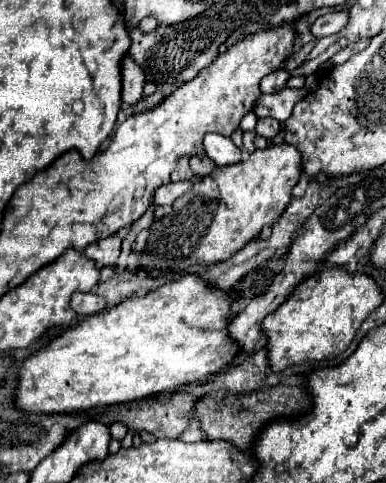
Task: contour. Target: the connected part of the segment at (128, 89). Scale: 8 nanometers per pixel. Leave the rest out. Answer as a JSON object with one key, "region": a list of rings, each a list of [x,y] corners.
{"region":[[[126,56],[122,62],[122,102],[128,106],[140,102],[142,86],[144,86],[144,72],[140,72],[140,66],[136,66],[130,56]]]}

